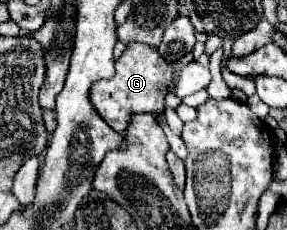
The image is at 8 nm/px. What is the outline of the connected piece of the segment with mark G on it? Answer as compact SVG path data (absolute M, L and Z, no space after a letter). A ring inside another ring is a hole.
M130 42L124 50L124 54L116 60L116 74L110 80L98 80L90 88L90 102L96 108L96 112L102 116L110 128L116 132L124 132L128 126L128 118L138 112L160 112L164 110L164 84L172 82L172 66L156 52L156 48L142 44L142 42Z

